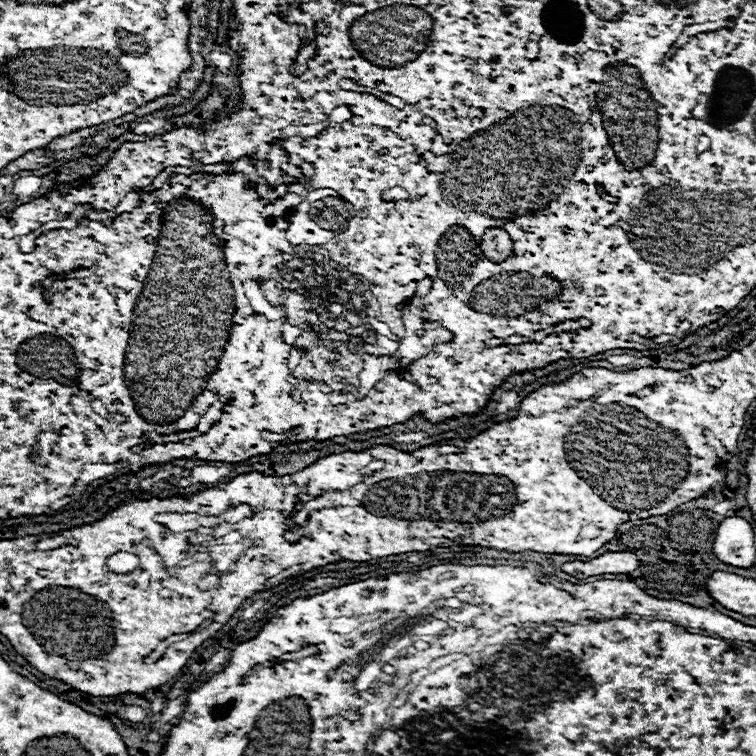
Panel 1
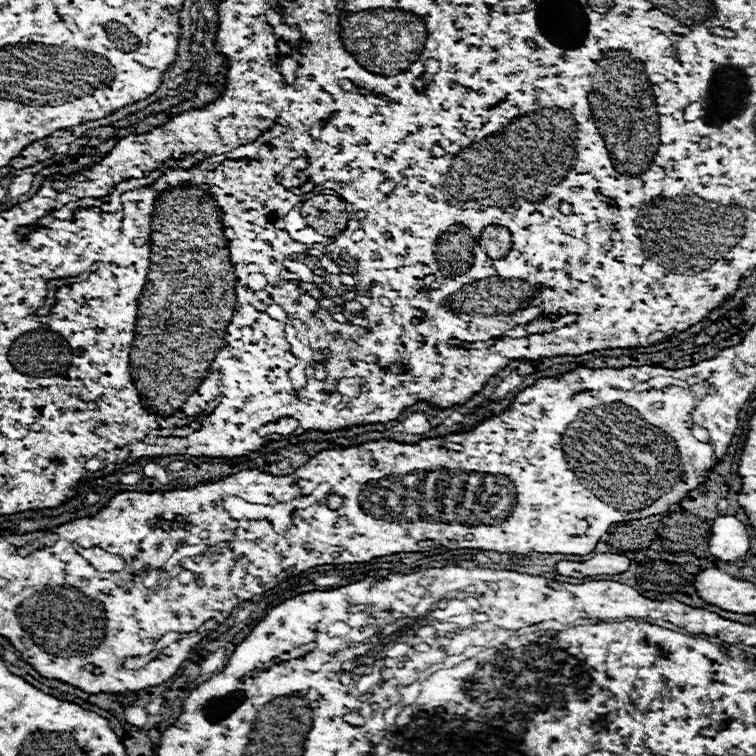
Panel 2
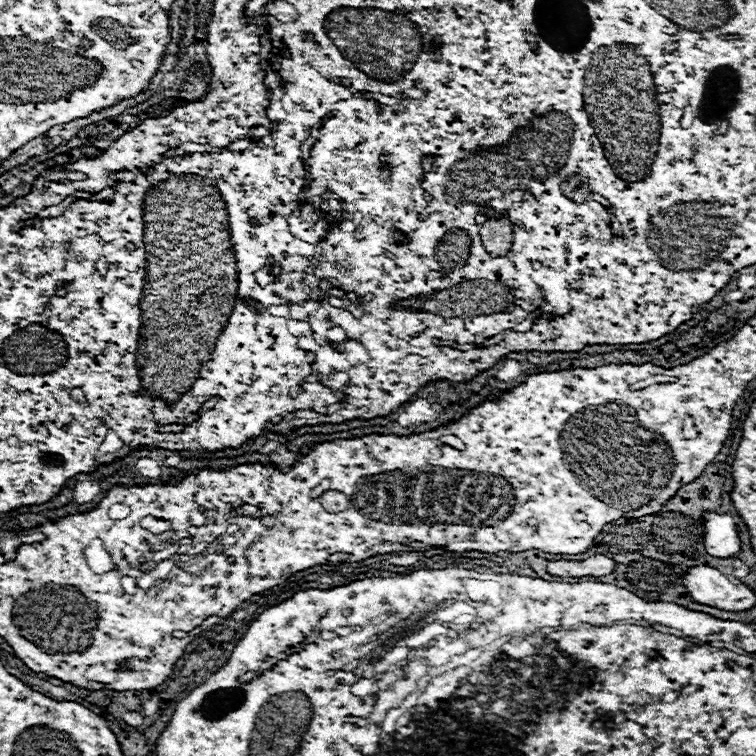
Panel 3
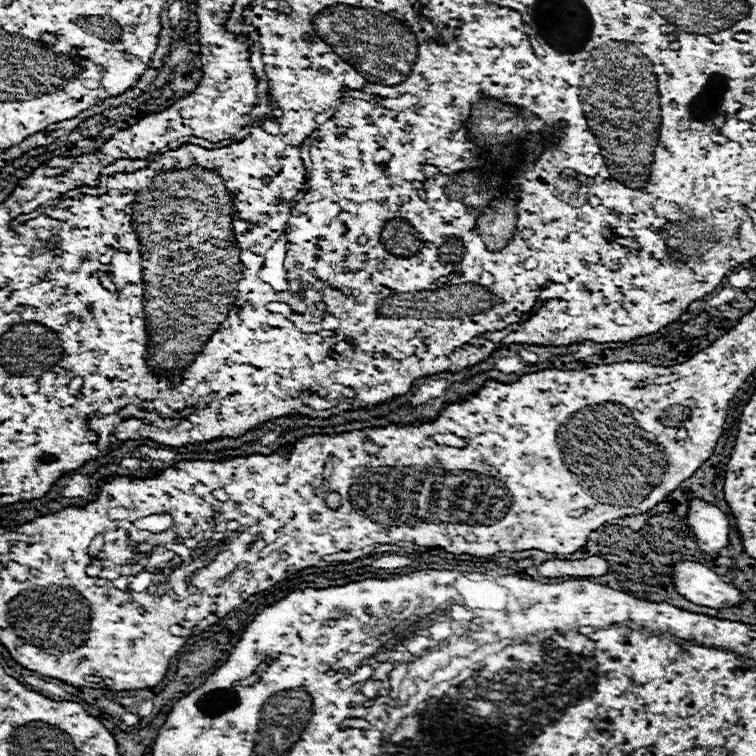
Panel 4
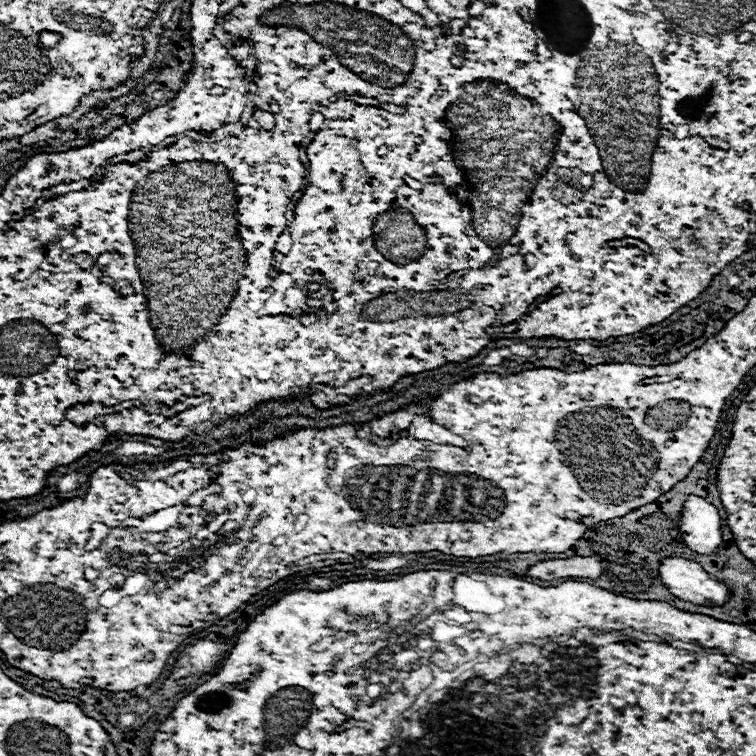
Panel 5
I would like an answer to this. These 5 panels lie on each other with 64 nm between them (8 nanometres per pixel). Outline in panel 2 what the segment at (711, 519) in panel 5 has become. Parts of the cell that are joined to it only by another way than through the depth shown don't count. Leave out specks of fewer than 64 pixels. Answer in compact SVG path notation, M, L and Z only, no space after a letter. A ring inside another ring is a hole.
M718 516L710 532L708 550L722 562L736 562L750 550L746 526L736 516Z

